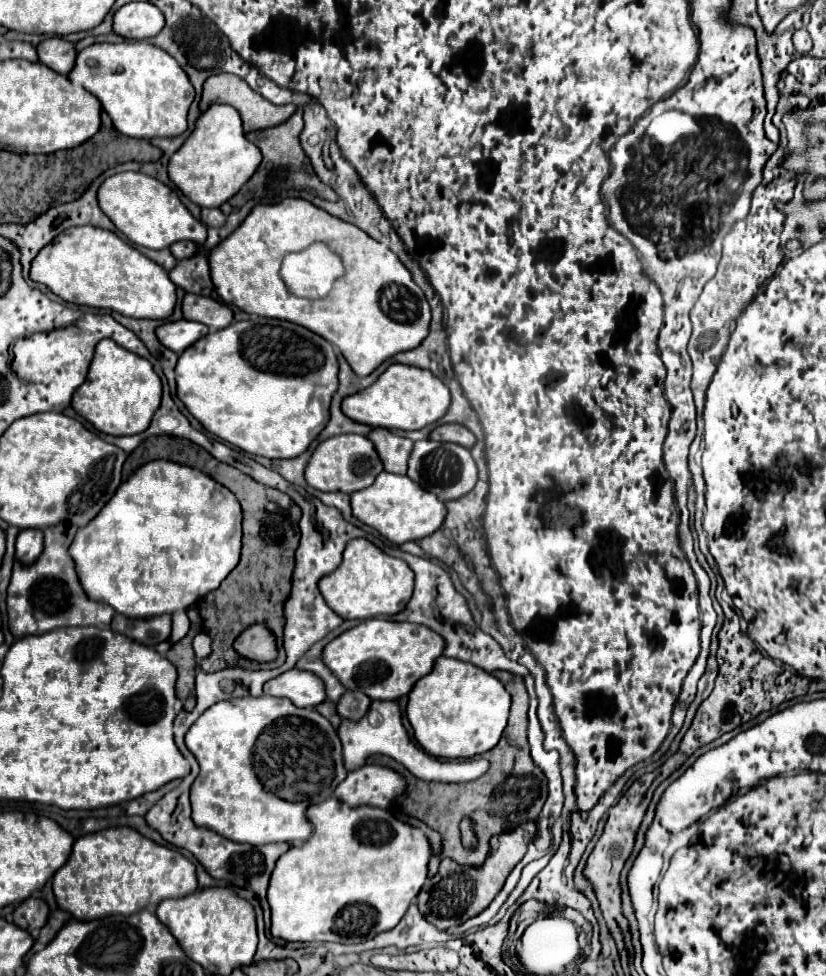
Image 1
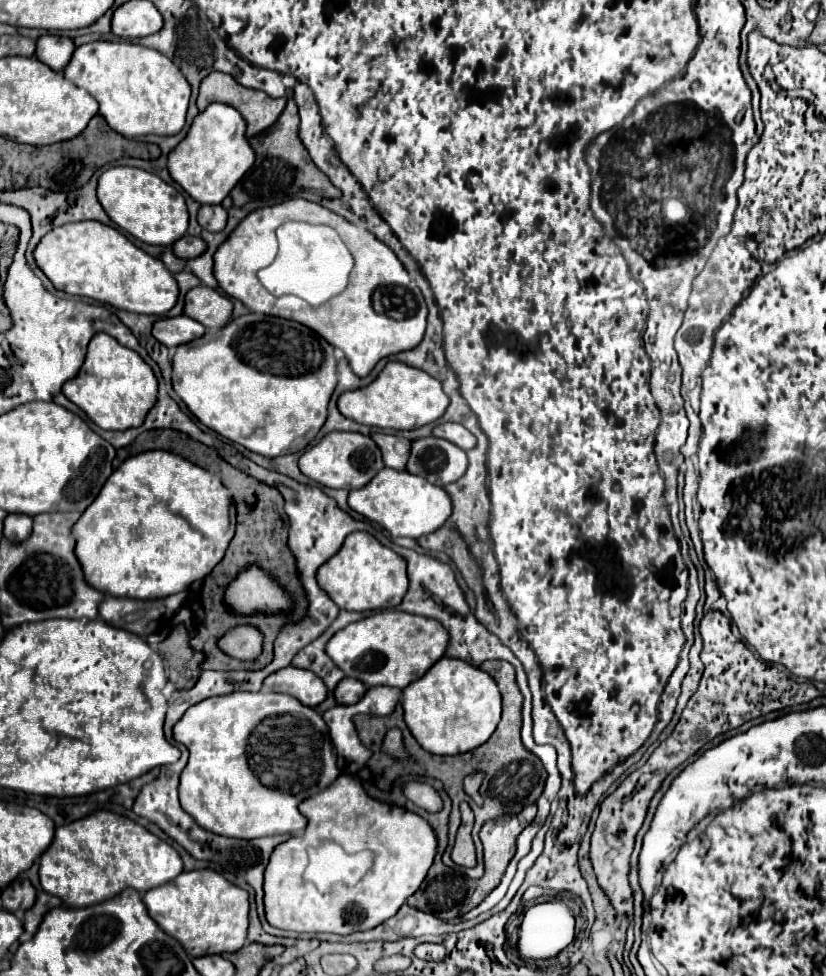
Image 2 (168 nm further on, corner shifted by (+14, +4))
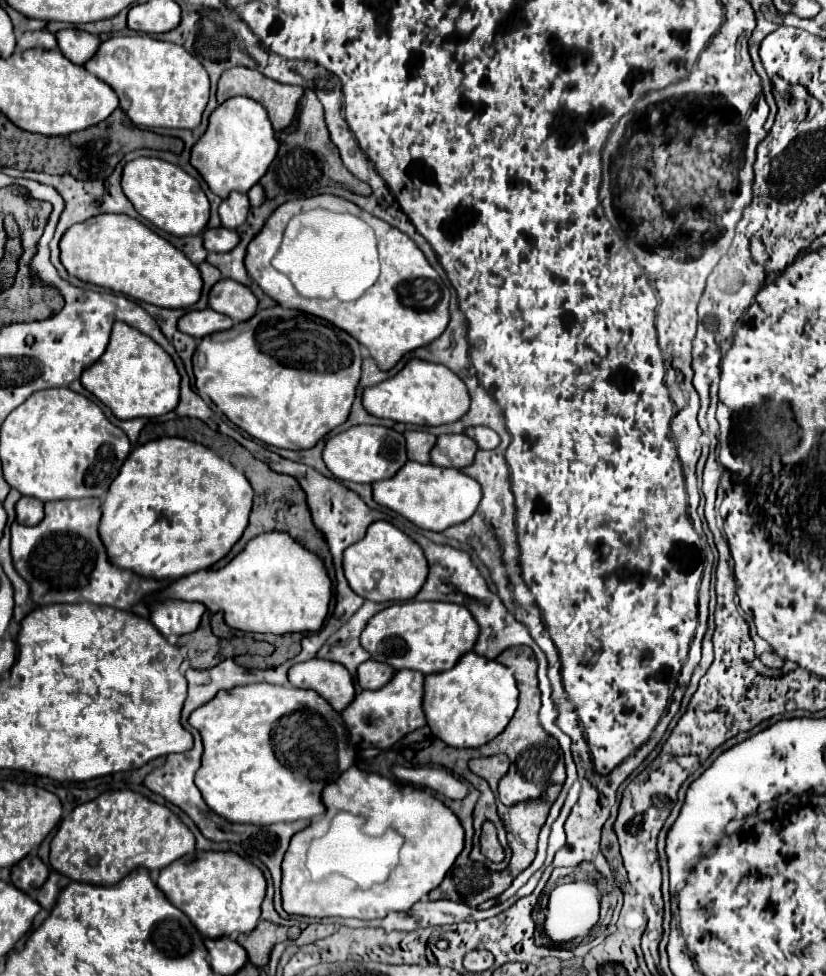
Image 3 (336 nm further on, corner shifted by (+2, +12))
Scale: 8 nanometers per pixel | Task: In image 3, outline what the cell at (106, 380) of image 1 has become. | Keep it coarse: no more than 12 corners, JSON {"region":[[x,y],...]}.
{"region":[[115,322],[81,384],[117,418],[179,404],[179,372],[149,336]]}

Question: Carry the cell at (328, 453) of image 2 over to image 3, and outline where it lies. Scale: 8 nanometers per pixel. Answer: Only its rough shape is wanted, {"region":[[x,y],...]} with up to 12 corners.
{"region":[[351,426],[325,442],[339,480],[373,484],[405,462],[405,438]]}

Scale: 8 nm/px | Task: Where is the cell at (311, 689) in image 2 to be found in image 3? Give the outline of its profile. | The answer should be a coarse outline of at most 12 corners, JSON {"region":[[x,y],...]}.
{"region":[[299,662],[295,688],[311,688],[341,712],[355,696],[343,664]]}

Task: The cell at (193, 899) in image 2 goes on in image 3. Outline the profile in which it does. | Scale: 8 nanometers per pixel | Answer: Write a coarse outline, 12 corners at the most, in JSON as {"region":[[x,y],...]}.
{"region":[[191,852],[157,888],[205,938],[253,932],[265,876]]}

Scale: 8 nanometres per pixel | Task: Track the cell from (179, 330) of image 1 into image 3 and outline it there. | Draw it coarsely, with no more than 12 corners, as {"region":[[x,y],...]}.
{"region":[[191,310],[177,328],[193,338],[229,330],[233,320],[211,310]]}

